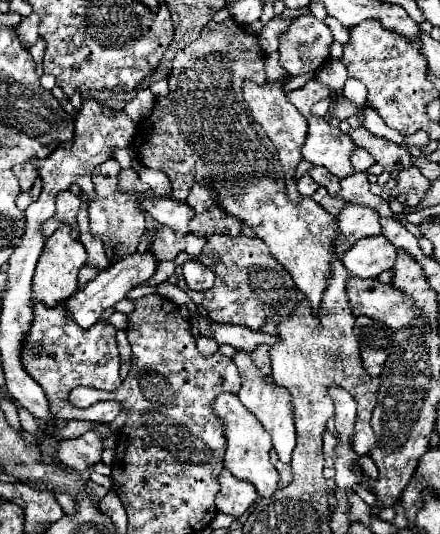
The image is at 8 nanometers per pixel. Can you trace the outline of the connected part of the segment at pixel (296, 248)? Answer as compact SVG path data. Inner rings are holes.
M232 18L224 22L210 20L202 28L198 40L176 52L172 60L172 74L168 76L170 96L156 98L154 112L138 124L138 132L142 132L142 128L158 128L158 134L152 134L152 148L140 148L136 150L136 154L144 166L168 174L174 190L172 198L178 198L180 202L186 200L188 190L194 184L200 184L208 190L218 188L218 194L214 194L216 204L230 216L236 216L242 224L254 228L254 234L270 248L270 254L290 272L298 290L310 302L312 312L318 314L322 304L322 292L328 286L332 260L336 256L334 244L338 238L338 220L330 216L322 206L318 206L312 198L306 198L300 204L288 200L284 186L284 170L278 162L276 148L266 136L266 132L258 126L242 98L244 80L252 80L256 84L266 82L264 52L260 50L256 36L250 34L244 26L240 28Z

